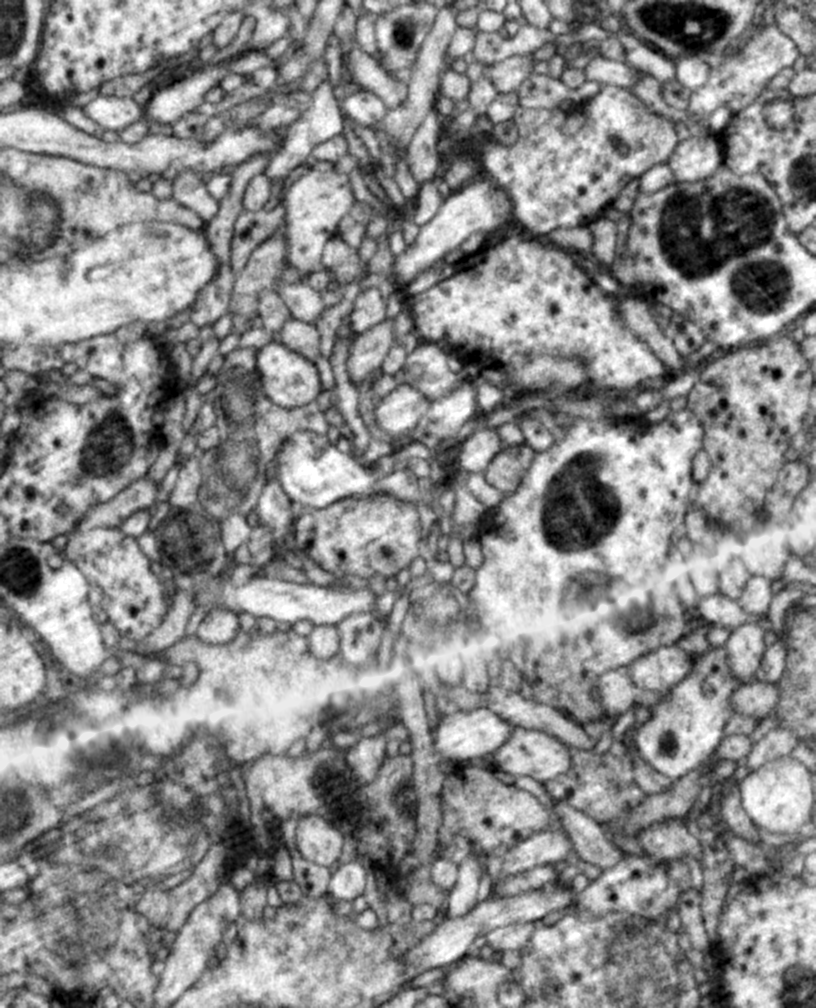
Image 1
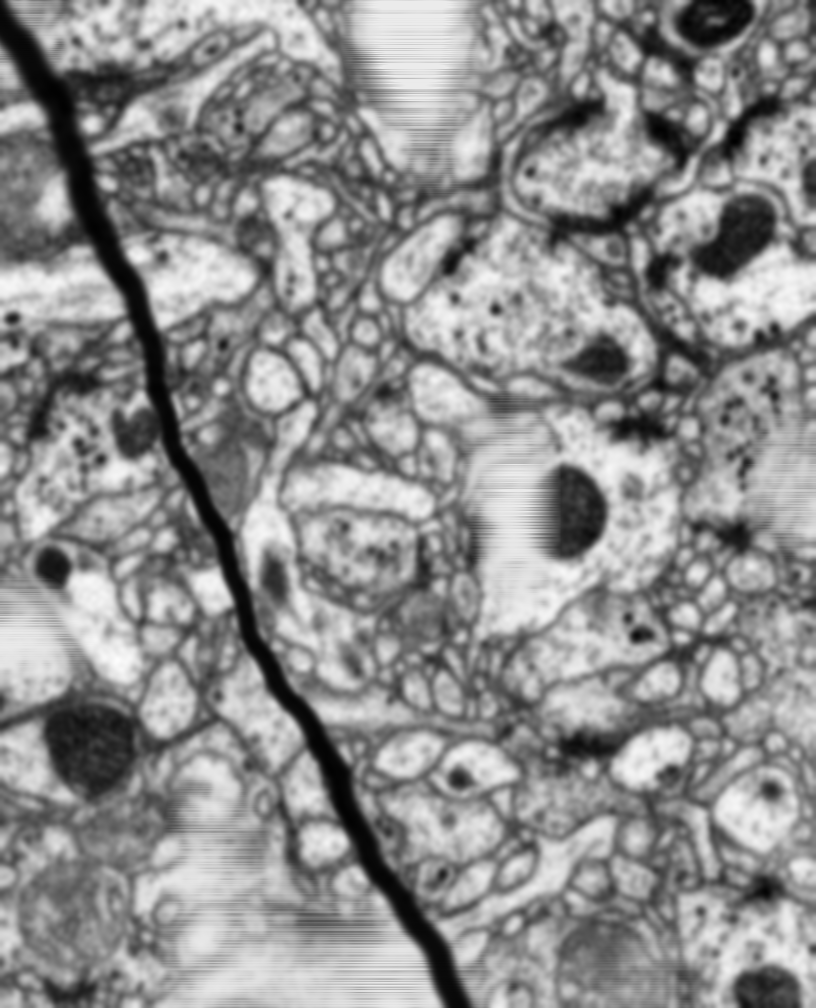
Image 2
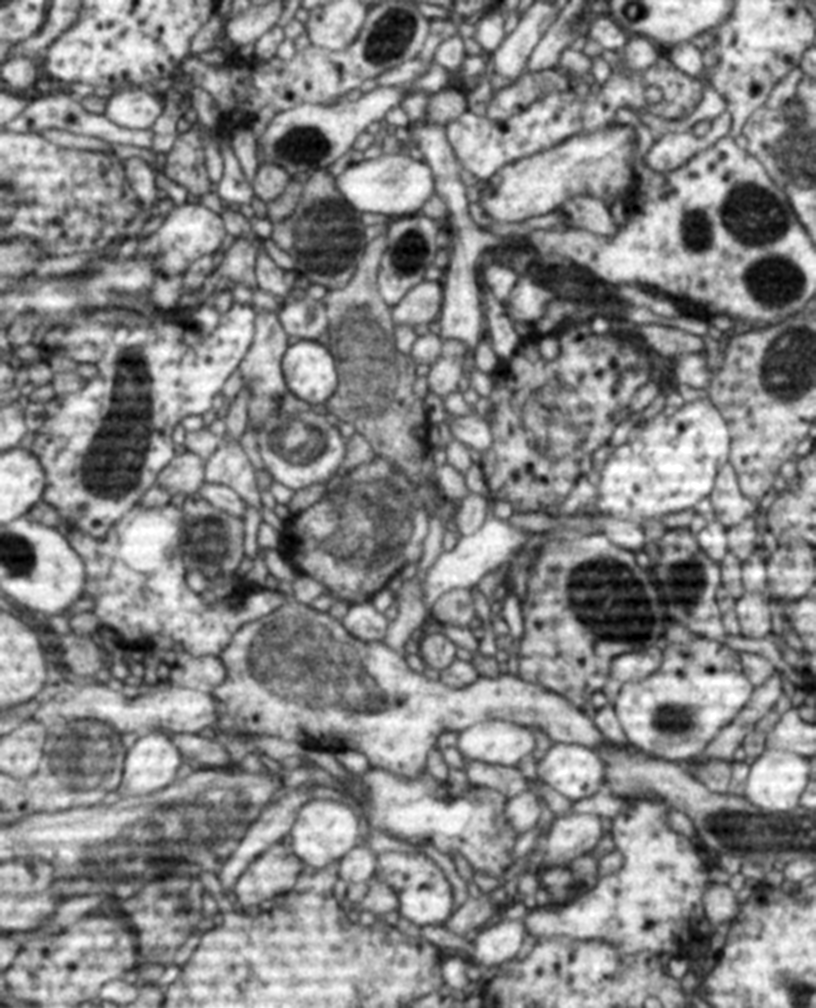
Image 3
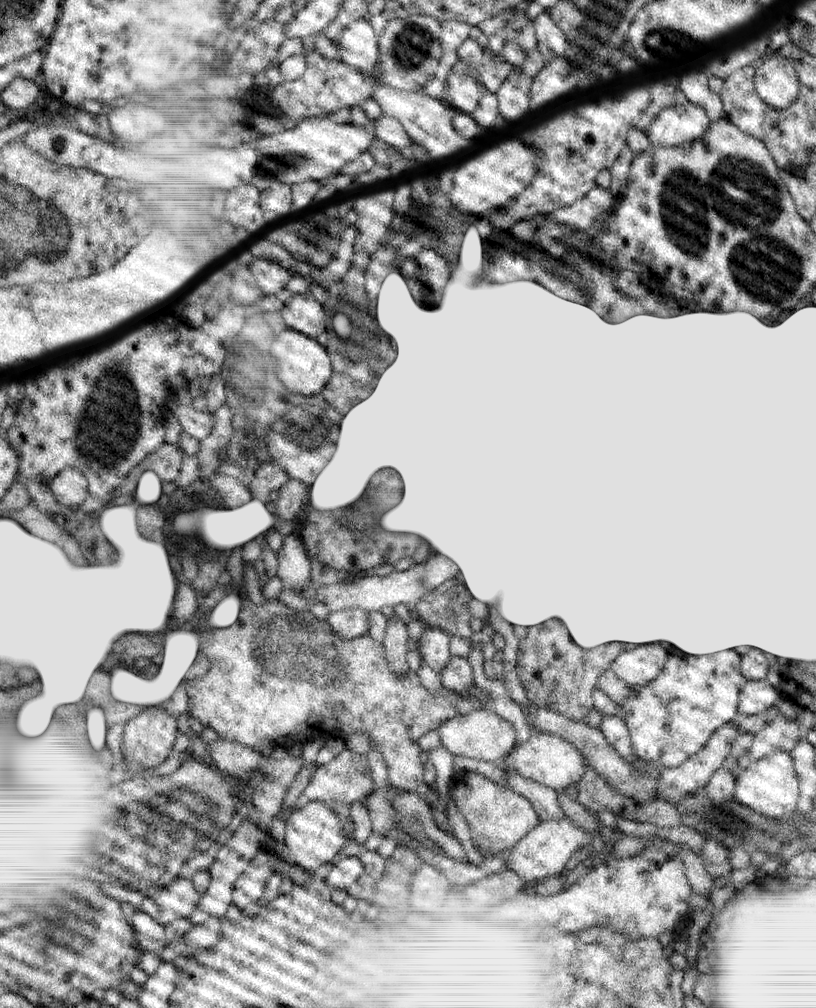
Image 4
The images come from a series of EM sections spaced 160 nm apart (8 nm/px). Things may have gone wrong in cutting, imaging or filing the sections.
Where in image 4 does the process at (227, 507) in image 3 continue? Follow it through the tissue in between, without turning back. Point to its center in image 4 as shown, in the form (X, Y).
(238, 497)

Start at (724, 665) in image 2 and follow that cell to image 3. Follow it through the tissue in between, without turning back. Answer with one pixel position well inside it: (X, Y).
(753, 608)

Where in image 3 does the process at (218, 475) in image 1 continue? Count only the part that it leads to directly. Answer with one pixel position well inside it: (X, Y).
(263, 367)

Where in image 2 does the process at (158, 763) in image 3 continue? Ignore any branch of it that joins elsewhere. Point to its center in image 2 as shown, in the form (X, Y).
(168, 709)

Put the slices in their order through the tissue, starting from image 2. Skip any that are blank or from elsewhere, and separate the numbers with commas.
2, 1, 4, 3

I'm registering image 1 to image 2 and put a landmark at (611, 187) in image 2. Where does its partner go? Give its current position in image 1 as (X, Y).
(607, 187)

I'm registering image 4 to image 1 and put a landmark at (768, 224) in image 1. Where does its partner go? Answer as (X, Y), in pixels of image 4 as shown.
(770, 203)

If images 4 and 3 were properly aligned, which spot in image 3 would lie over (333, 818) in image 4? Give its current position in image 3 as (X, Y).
(335, 822)

